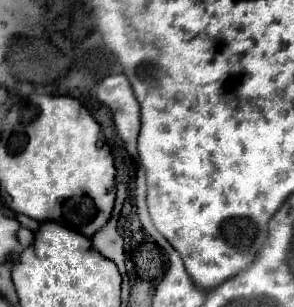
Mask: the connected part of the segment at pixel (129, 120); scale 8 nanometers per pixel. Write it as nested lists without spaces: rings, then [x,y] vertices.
[[[124,74],[106,76],[96,84],[96,98],[102,104],[108,104],[120,140],[124,142],[128,154],[138,158],[136,138],[140,130],[140,106],[128,78]]]

